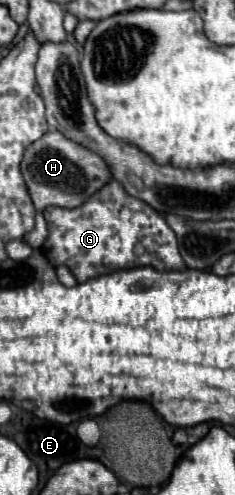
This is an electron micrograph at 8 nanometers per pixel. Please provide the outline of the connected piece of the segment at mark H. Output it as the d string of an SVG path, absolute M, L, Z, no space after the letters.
M48 131L36 143L28 147L22 159L22 171L28 183L34 207L38 211L44 211L50 205L76 209L88 197L92 197L94 193L98 193L104 185L112 181L110 165L98 153L68 139L60 131Z

